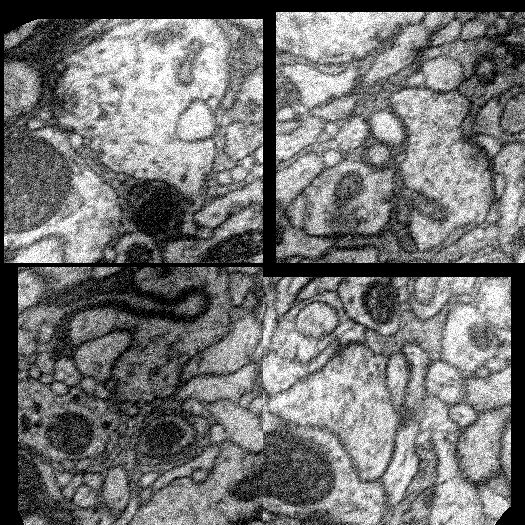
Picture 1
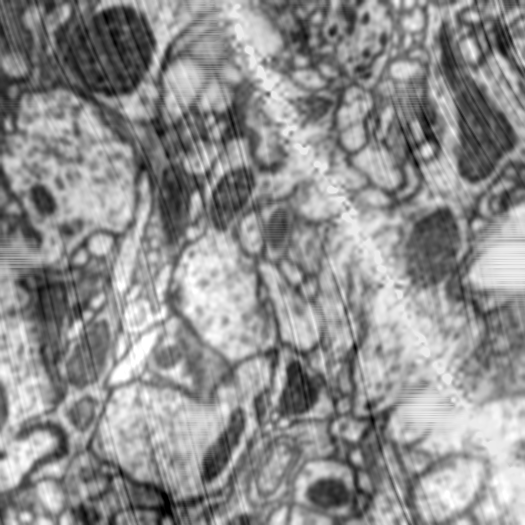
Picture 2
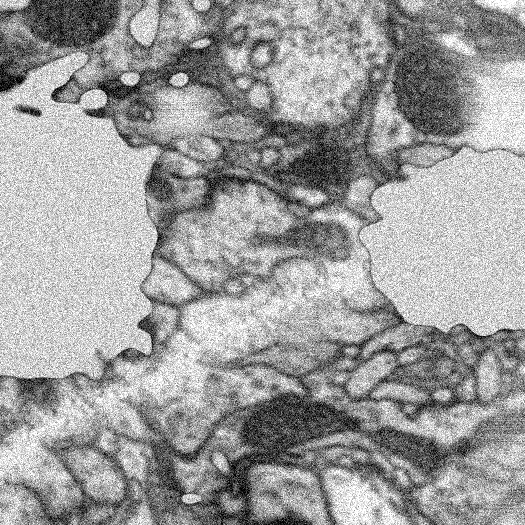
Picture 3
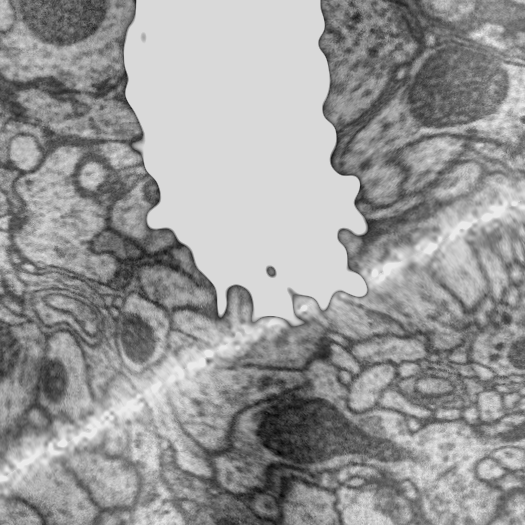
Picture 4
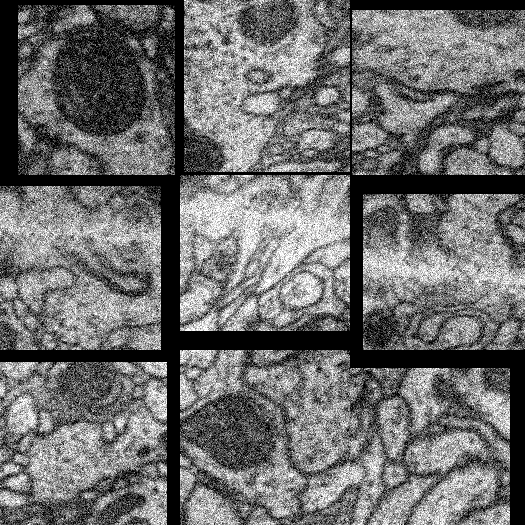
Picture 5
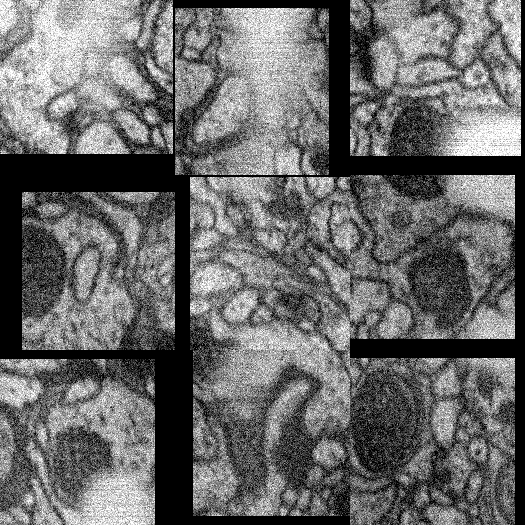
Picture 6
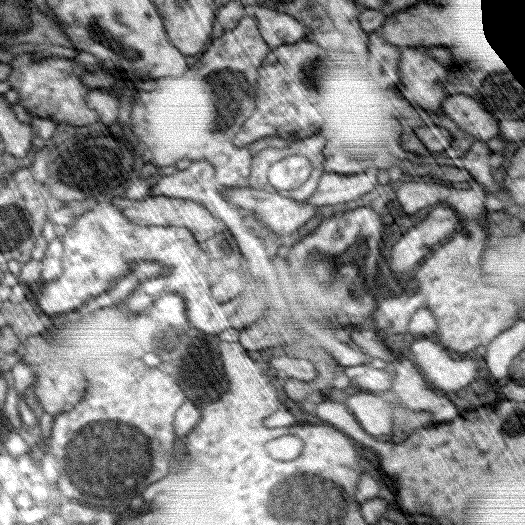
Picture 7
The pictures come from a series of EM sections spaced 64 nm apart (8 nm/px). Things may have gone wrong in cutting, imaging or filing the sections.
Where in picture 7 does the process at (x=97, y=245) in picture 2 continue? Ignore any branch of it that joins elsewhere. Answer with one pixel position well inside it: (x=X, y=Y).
(x=282, y=417)

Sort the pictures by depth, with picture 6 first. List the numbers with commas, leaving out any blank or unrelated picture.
6, 7, 5, 1, 4, 3, 2

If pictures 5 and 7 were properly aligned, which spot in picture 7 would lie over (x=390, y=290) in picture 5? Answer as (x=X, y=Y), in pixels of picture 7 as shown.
(x=376, y=183)

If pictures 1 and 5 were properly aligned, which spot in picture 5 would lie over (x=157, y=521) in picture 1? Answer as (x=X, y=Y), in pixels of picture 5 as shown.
(x=57, y=450)

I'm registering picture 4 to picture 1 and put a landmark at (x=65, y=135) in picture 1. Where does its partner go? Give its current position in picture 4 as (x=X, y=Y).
(x=410, y=61)

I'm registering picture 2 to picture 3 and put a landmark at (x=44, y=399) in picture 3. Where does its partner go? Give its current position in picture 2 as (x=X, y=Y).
(x=337, y=495)

